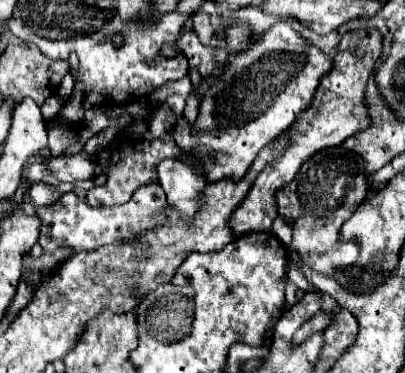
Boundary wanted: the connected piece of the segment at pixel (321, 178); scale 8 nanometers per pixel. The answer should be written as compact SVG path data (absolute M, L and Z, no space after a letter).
M342 148L320 150L306 160L296 178L278 190L278 214L292 222L294 234L290 248L296 250L304 262L314 270L332 276L334 266L352 266L358 260L360 246L356 242L340 242L340 226L362 204L368 188L368 174L364 174L362 158L350 158Z

